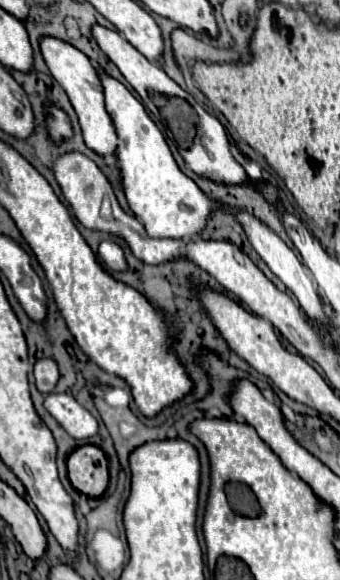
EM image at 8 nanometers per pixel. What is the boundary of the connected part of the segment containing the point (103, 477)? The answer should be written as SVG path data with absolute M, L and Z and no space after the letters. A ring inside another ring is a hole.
M83 445L69 455L69 479L87 497L101 497L109 485L107 455L97 445Z

